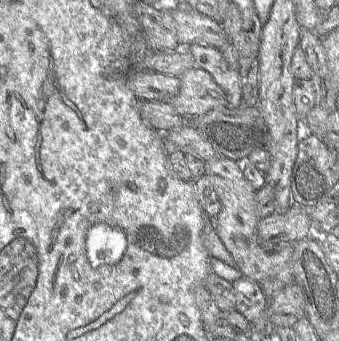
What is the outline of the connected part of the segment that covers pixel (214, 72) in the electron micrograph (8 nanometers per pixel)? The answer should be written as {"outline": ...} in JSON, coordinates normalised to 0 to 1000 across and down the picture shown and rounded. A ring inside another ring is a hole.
{"outline":[[[578,126],[549,141],[572,173],[575,196],[614,211],[661,267],[676,314],[714,311],[708,217],[670,185],[652,152],[634,138]]]}

